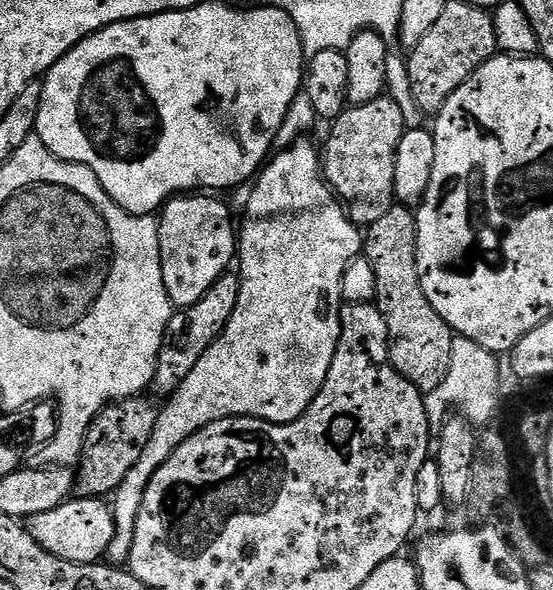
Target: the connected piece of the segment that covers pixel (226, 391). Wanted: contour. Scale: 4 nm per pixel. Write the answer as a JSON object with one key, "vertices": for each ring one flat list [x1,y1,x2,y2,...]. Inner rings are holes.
{"vertices":[[297,140,291,146,281,149,279,151,281,154,277,158,275,155,259,171,258,177,251,187,248,204,242,210,242,214,244,214,244,227,241,225,238,230,238,266,240,262,238,277,240,279,240,291,238,292,238,304,234,304,234,316,230,316,226,328,214,340,214,344,210,344,210,348,206,348,206,352,202,352,202,360,198,360,198,364,194,364,193,370,190,371,190,376,186,376,186,380,182,380,179,388,165,401,168,403,165,406,161,405,159,407,160,415,154,424,154,432,150,432,150,440,146,443,142,456,134,463,134,468,130,468,130,473,127,474,126,480,122,480,122,484,118,484,115,494,111,495,110,502,116,531,114,532,114,540,110,540,110,548,106,555,109,563,127,563,130,556,130,548,134,542,134,524,138,522,138,508,142,508,142,496,146,492,146,488,150,484,154,472,158,472,158,468,162,468,162,464,166,464,166,460,170,460,170,456,174,456,177,448,190,436,194,436,200,430,204,430,218,420,259,420,264,424,283,424,285,422,292,422,296,418,301,418,306,412,308,405,316,399,316,394,322,388,322,384,330,372,330,364,334,360,334,352,338,348,338,340,340,339,342,276,346,272,348,265,356,258,361,257,364,249,364,234,361,227,356,226,348,219,347,210,344,209,340,199,332,193,332,189,325,182,321,151,317,147,315,150,310,143,304,141,308,140]]}

